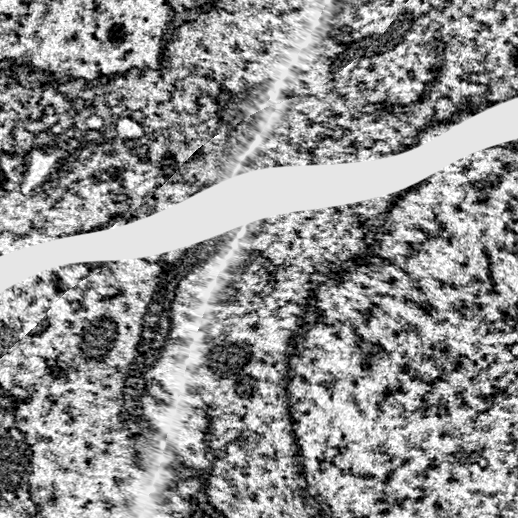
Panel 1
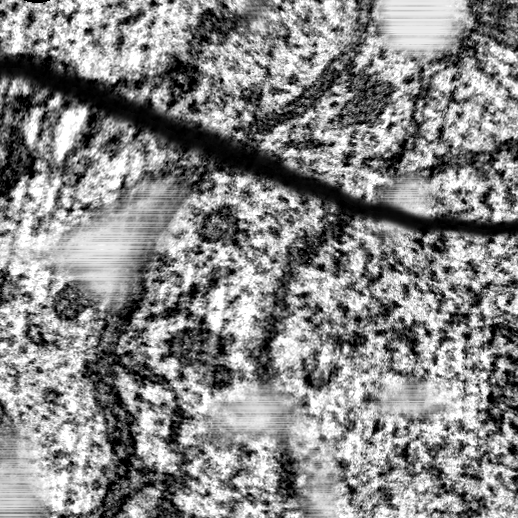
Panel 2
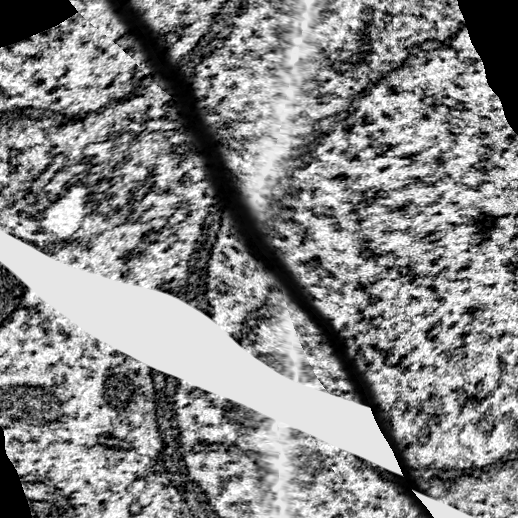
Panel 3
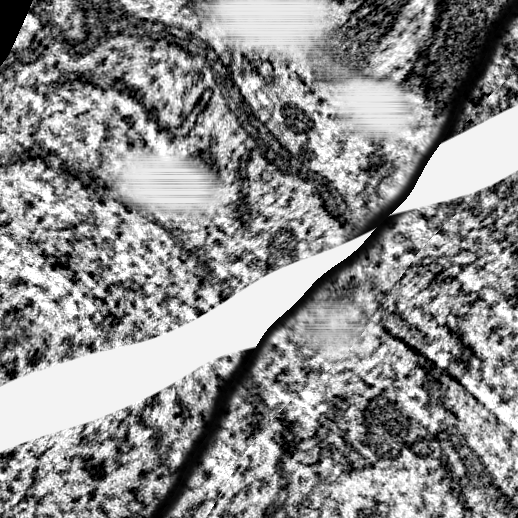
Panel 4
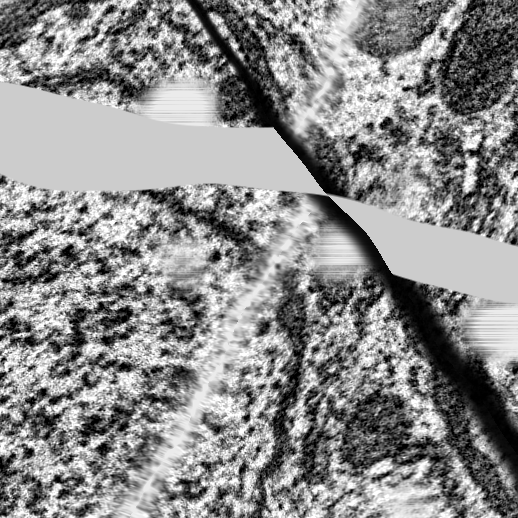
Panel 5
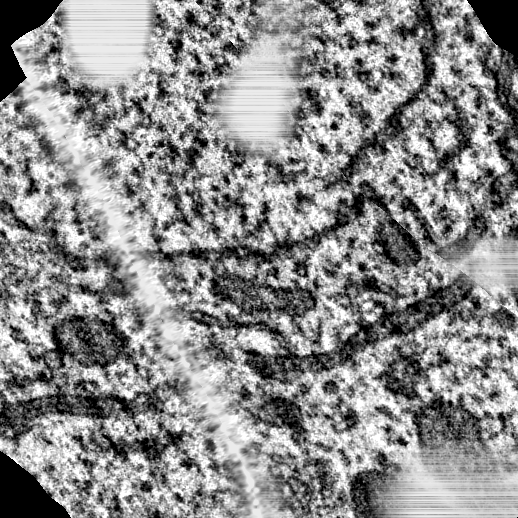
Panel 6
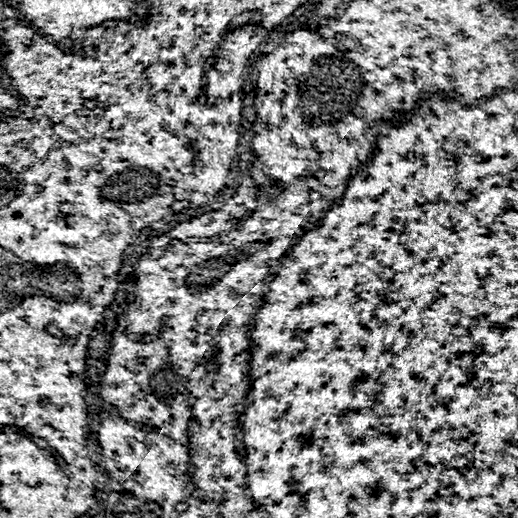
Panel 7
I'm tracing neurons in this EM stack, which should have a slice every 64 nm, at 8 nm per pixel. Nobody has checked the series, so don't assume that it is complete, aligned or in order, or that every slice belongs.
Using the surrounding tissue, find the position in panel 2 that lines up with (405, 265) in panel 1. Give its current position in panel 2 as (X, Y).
(376, 244)

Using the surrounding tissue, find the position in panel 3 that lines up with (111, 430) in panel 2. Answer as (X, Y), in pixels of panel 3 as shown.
(199, 508)

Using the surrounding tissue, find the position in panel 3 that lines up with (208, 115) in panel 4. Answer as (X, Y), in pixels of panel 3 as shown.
(205, 441)

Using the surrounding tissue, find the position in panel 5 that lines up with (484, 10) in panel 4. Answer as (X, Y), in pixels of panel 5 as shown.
(507, 16)

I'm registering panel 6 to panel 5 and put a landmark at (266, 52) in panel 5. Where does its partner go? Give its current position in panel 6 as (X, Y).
(449, 307)

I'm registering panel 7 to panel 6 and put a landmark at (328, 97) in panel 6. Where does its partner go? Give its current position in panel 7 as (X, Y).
(316, 397)

